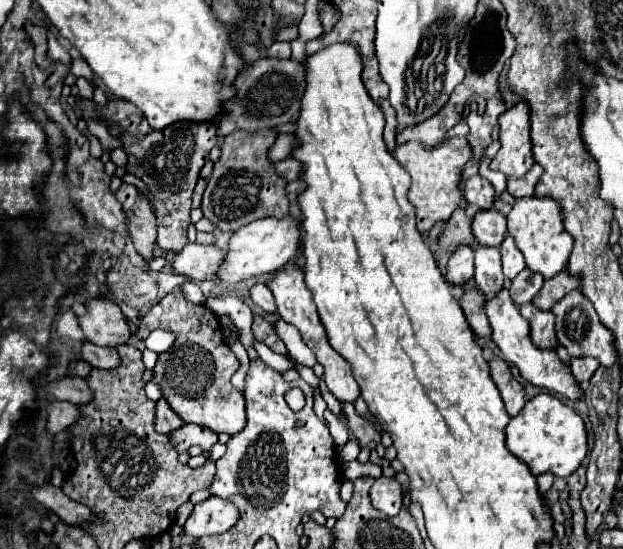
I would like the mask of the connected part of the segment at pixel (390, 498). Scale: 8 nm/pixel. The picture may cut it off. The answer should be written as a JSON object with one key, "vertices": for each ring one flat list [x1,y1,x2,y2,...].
{"vertices":[[379,476,369,490,369,496,371,496,373,506,387,516,397,516,403,506,401,504,401,500,403,500,401,484,395,478]]}

